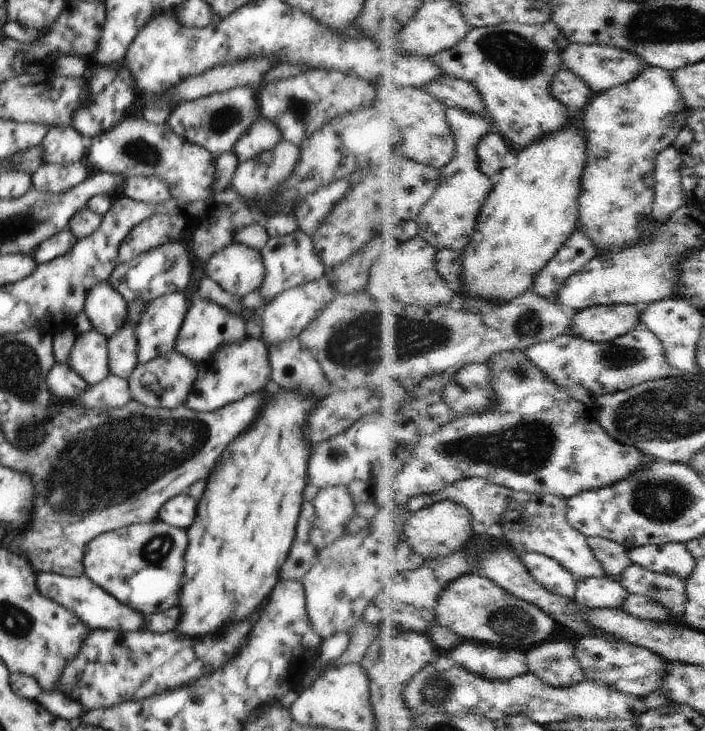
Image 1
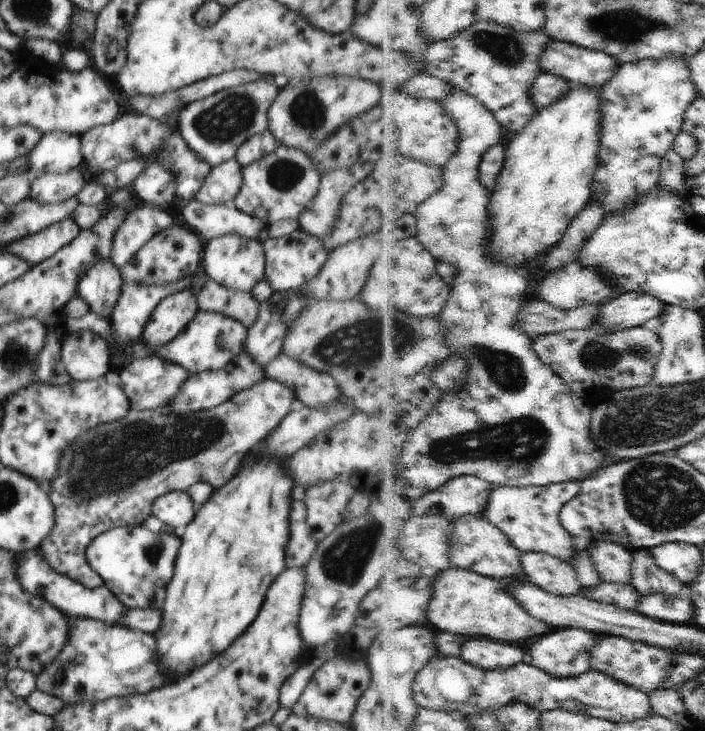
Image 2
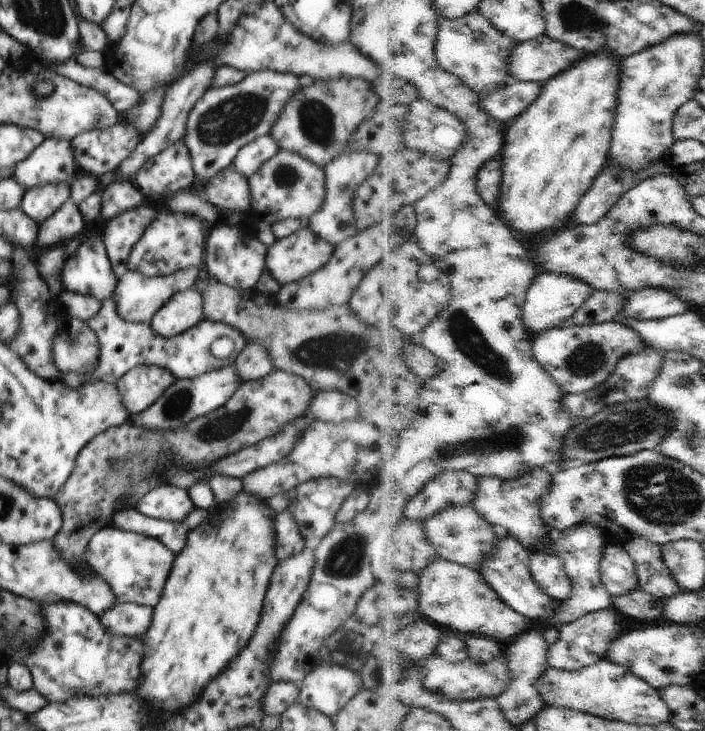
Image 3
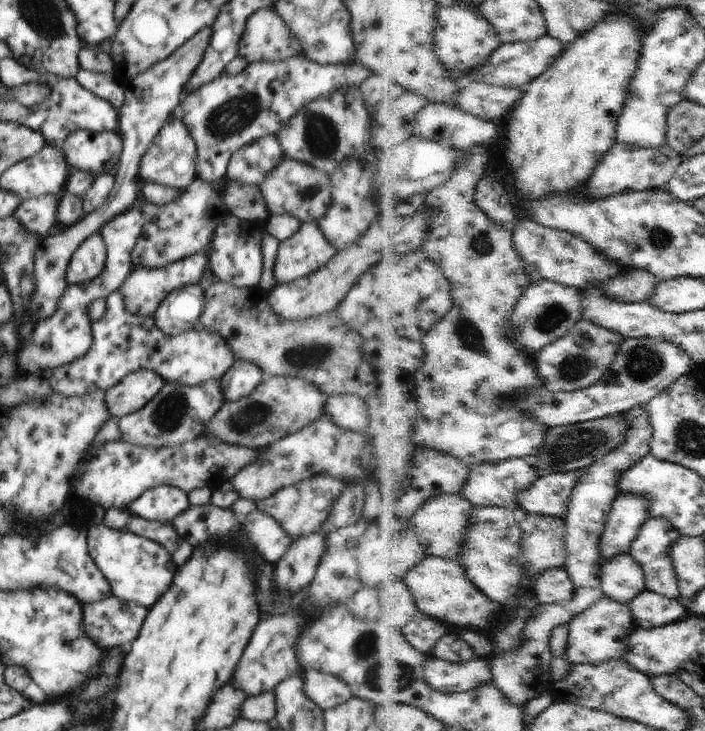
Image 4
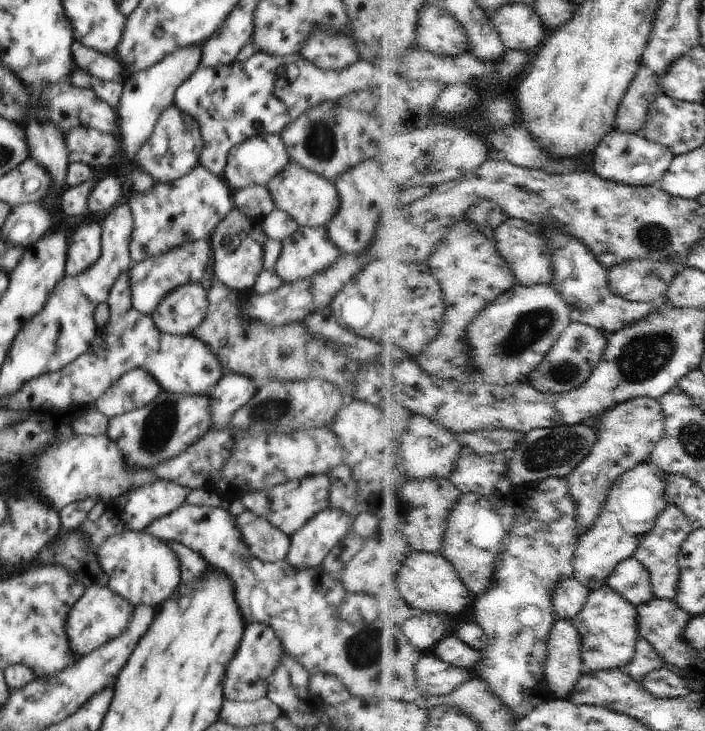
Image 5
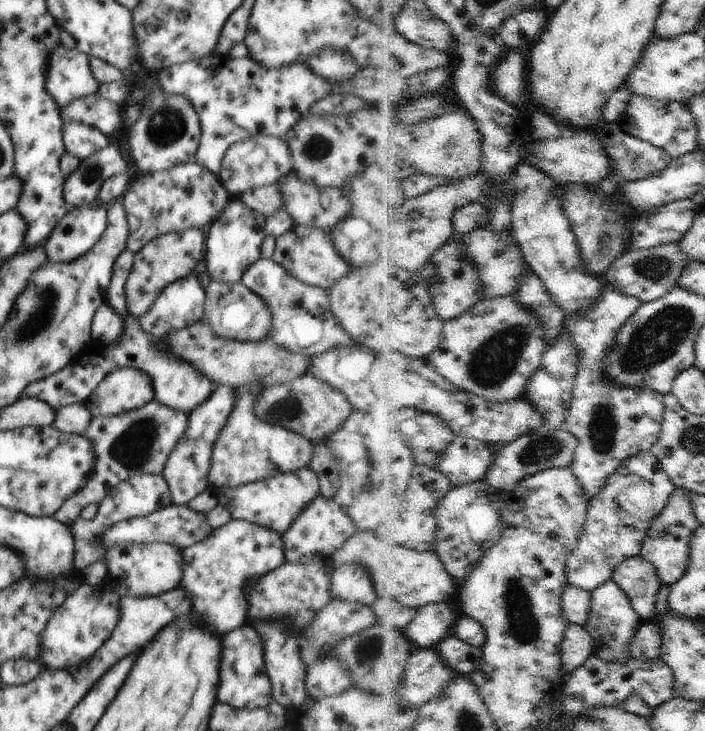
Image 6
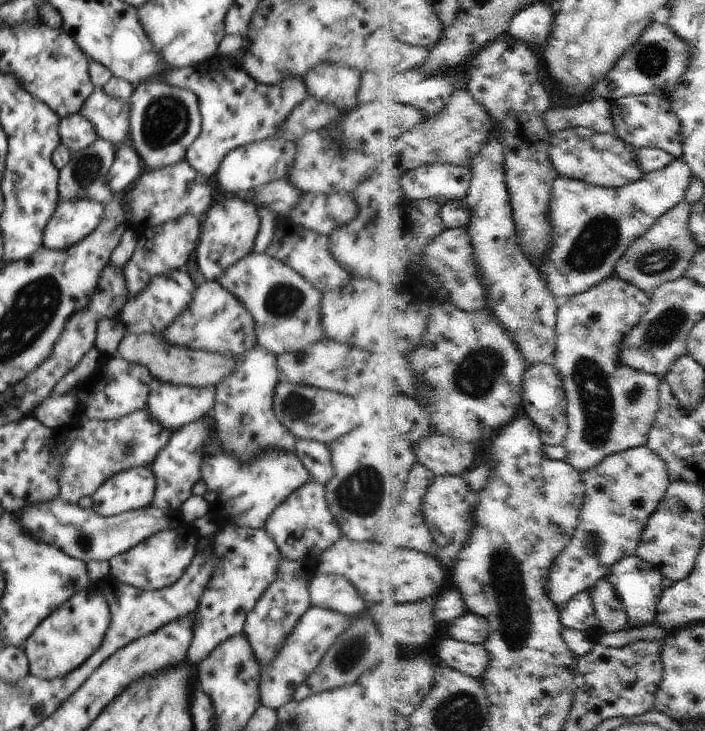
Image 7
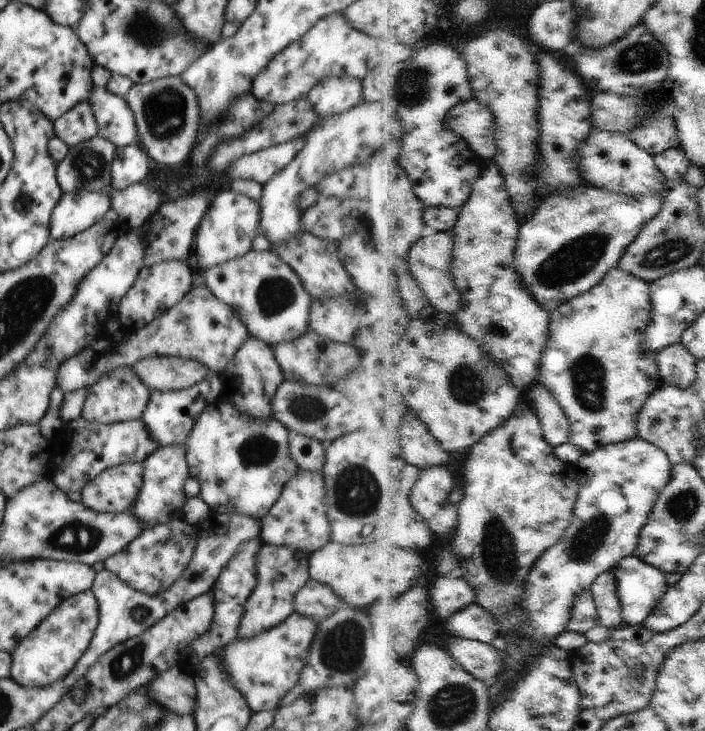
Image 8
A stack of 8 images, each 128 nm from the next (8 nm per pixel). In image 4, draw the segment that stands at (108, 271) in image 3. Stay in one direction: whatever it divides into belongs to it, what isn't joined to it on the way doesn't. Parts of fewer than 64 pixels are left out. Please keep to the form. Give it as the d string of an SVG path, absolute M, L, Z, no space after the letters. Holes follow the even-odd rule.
M92 233L74 251L66 270L66 282L74 286L98 278L104 270L106 257L106 246L101 233Z

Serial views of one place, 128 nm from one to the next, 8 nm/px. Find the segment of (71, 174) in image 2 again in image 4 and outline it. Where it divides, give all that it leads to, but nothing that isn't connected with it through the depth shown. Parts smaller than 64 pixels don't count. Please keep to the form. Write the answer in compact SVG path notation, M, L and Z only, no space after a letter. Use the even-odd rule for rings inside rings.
M44 194L36 198L26 198L21 201L13 216L26 232L40 239L46 238L56 222L60 195Z

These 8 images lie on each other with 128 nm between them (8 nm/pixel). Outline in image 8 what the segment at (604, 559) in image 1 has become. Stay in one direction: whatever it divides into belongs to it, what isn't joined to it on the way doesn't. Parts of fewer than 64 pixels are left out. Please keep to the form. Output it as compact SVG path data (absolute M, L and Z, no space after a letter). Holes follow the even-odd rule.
M635 554L618 564L613 571L618 576L619 594L624 607L623 616L626 625L640 626L646 624L650 614L658 608L658 604L666 598L666 594L670 590L668 572L660 570L657 566L652 566L649 562L644 562Z

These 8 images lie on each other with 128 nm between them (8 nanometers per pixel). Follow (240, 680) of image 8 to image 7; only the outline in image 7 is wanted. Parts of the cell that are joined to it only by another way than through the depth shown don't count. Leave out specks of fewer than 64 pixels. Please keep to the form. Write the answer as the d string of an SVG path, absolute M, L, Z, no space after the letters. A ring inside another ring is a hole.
M318 606L310 607L302 614L276 658L268 664L260 664L260 704L277 709L289 703L296 688L316 670L324 654L336 644L338 636L350 628L352 620L352 616L344 616L340 612Z

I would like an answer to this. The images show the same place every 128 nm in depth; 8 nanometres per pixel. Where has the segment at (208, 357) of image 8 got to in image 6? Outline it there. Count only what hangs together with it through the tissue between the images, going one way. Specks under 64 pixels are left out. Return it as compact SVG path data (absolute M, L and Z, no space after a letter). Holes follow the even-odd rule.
M212 281L205 290L204 316L201 320L208 320L208 326L216 336L238 340L238 342L258 342L264 340L272 330L272 312L262 302L258 294L246 288L241 282L228 284Z

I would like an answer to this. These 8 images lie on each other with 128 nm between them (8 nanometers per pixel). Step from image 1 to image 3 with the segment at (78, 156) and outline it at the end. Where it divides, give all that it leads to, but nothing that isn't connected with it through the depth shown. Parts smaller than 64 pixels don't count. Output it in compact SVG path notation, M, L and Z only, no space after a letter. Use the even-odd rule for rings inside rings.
M48 138L14 166L13 178L26 190L46 184L70 183L76 172L75 163L71 141Z

